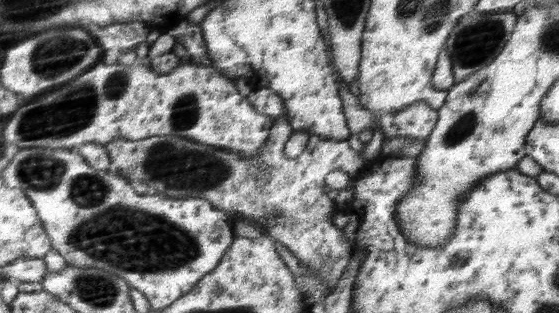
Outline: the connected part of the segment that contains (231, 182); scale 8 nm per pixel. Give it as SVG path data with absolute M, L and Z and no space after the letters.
M286 117L275 119L274 127L270 130L270 138L263 144L263 148L253 153L253 157L241 157L239 153L227 151L217 146L211 146L199 141L188 139L177 135L152 136L143 140L127 140L119 137L104 147L111 159L108 171L127 175L127 179L139 178L139 182L148 184L152 194L161 193L168 197L197 197L211 201L211 205L227 212L239 212L253 220L259 220L267 233L274 240L281 242L298 259L301 265L305 265L311 275L319 273L323 275L331 287L337 286L343 269L352 258L351 245L343 231L331 224L335 202L327 200L323 192L325 176L335 169L343 169L350 175L357 175L364 166L363 158L358 152L351 149L348 140L329 140L310 134L306 150L301 155L292 159L285 156L286 143L294 134L295 128Z

